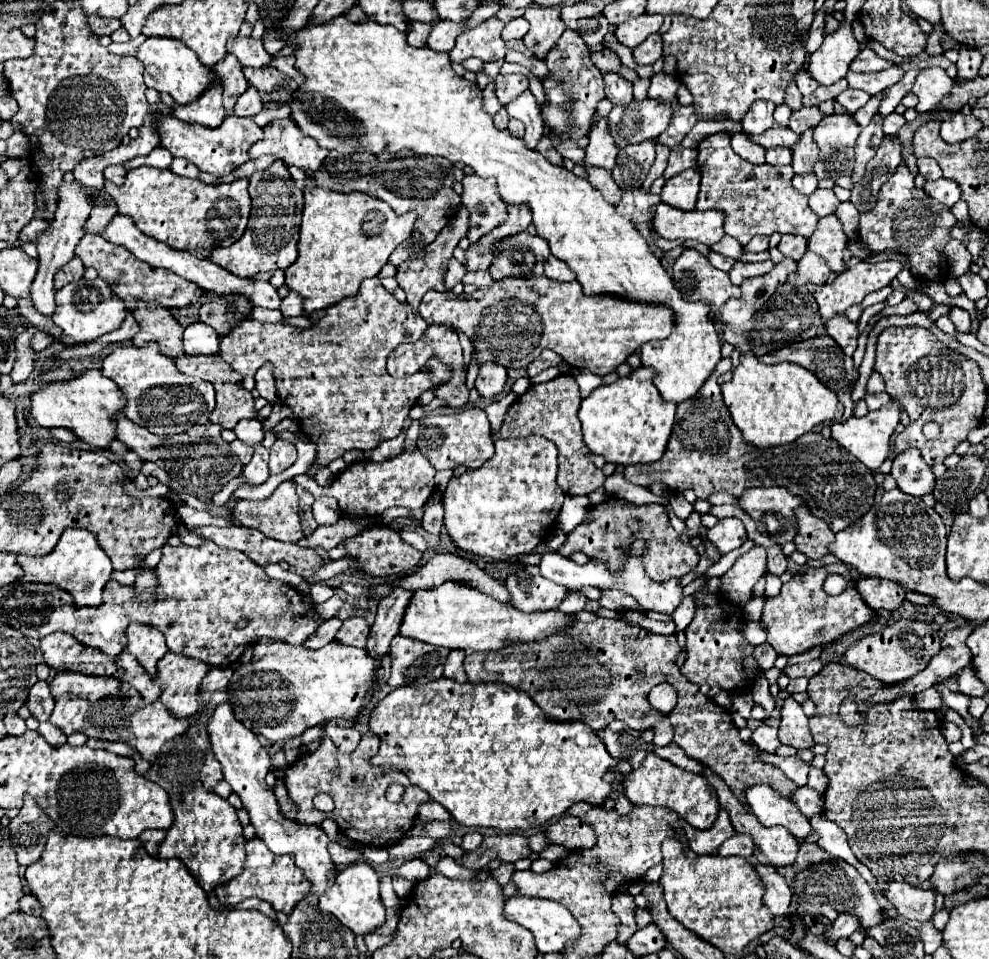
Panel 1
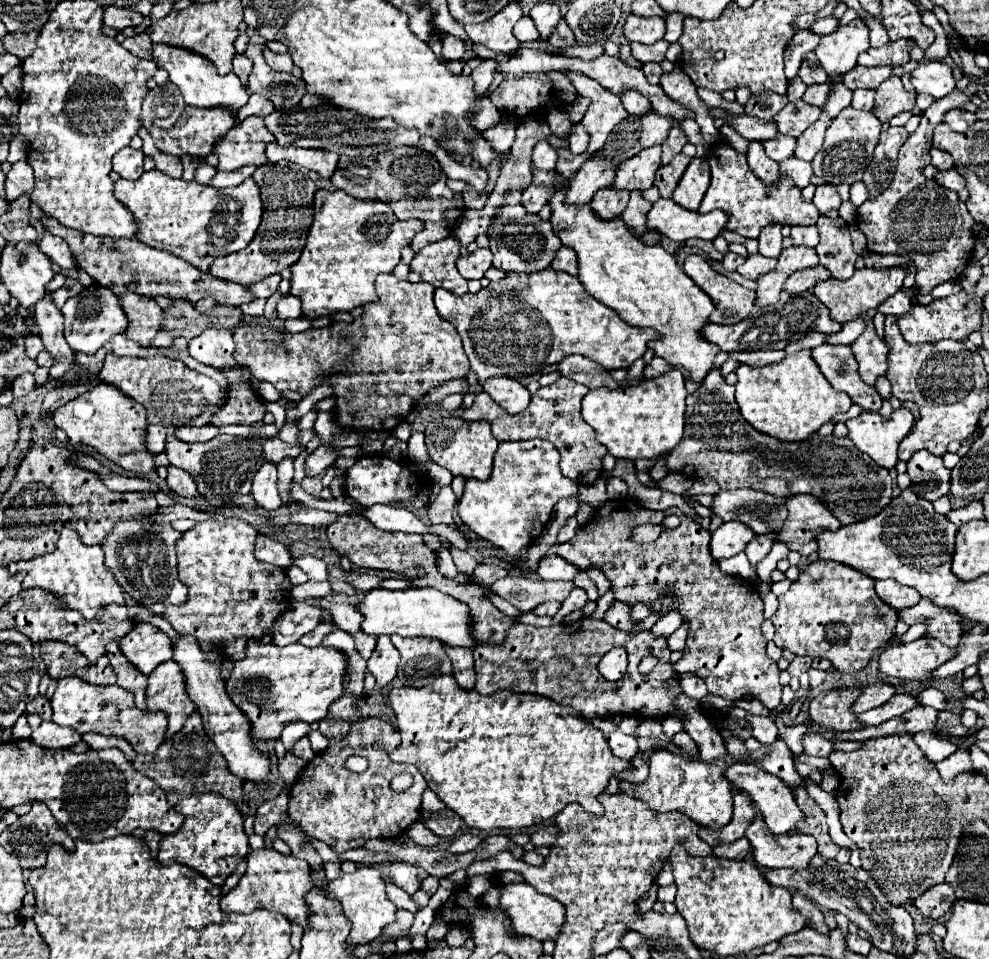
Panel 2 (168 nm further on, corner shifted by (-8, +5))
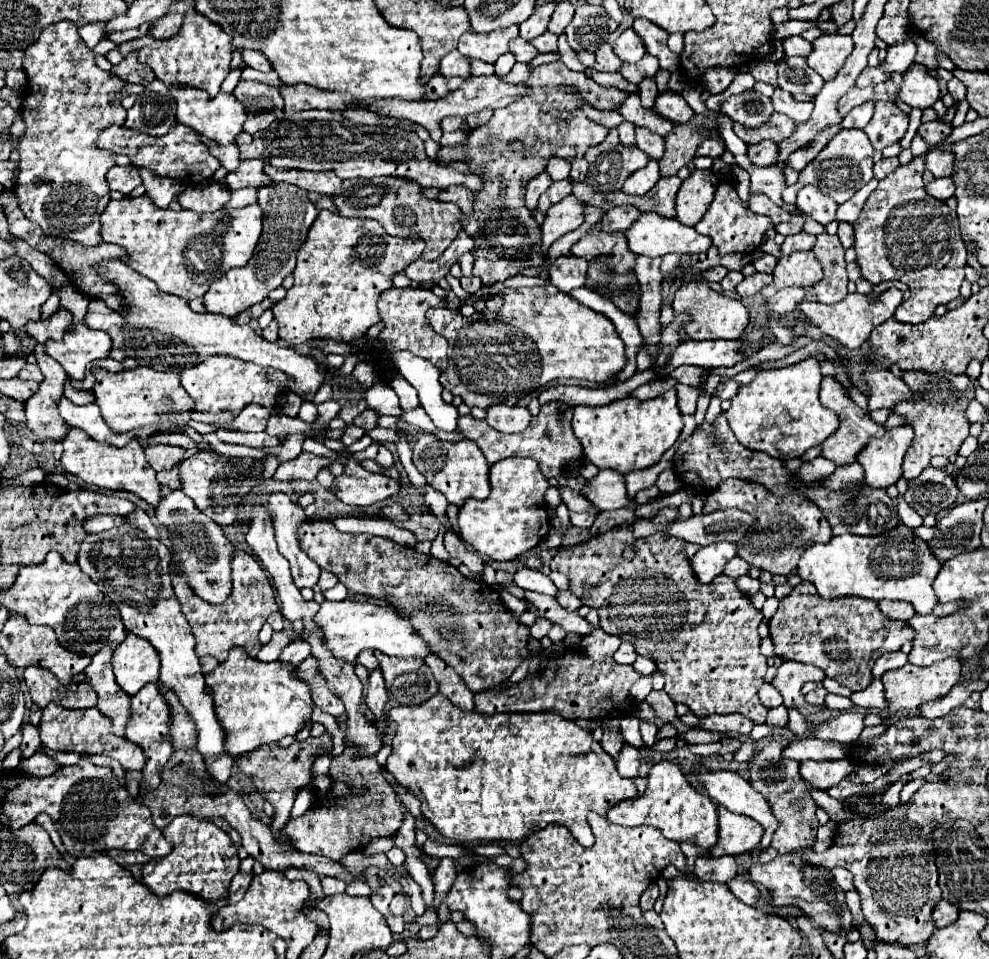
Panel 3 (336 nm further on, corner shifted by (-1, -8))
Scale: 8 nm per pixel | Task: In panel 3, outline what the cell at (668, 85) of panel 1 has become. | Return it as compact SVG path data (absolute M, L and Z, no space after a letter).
M661 93L655 101L655 107L653 107L663 119L675 123L675 125L681 125L685 121L689 121L689 117L693 115L693 109L687 105L687 101L679 95L679 93Z

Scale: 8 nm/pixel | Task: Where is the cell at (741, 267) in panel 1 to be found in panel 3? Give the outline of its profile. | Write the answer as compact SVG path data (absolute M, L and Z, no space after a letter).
M755 273L751 277L745 277L739 285L737 285L737 295L739 297L753 297L755 293L759 293L765 285L769 285L773 281L771 275L765 273Z

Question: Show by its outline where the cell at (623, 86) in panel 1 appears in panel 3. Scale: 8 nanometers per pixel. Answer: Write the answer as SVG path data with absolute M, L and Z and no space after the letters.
M637 129L637 147L649 155L653 161L661 161L665 153L665 141L661 135L651 133L649 129Z

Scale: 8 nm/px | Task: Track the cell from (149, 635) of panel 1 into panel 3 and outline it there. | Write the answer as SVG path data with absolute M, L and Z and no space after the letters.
M127 635L113 651L111 663L117 685L129 695L135 695L147 683L159 681L159 653L141 637Z

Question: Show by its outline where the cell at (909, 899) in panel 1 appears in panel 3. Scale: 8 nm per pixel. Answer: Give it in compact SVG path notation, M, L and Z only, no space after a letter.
M941 901L935 911L933 911L933 921L937 927L947 927L951 925L953 921L957 921L957 915L959 915L959 909L955 905L951 905L949 901Z

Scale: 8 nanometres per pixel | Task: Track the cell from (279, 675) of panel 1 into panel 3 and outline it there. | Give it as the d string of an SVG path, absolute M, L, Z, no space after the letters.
M233 647L229 657L205 675L205 683L213 695L215 713L225 731L225 753L231 757L249 753L263 743L295 735L301 725L311 719L313 701L309 697L309 685L293 677L293 665L251 659L241 647Z

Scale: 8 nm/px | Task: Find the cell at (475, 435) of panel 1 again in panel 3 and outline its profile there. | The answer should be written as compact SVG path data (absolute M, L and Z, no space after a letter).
M423 433L413 447L413 463L425 475L427 483L443 493L449 503L463 507L467 499L487 499L491 485L489 485L489 463L477 445L471 439L463 439L459 443L447 443L437 439L435 435Z

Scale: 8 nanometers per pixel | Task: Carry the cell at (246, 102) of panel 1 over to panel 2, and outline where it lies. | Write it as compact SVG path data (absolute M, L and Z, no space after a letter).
M252 94L248 104L238 112L238 120L244 120L246 116L262 116L264 118L270 112L274 112L274 104L260 94Z

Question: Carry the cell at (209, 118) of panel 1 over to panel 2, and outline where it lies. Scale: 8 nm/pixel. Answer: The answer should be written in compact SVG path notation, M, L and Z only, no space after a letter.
M186 106L182 112L182 116L178 118L178 122L168 128L168 130L150 130L154 144L158 146L158 150L172 154L172 156L182 156L182 154L190 154L190 156L208 156L212 152L212 144L224 136L224 132L230 130L230 126L234 126L236 118L232 116L232 112L228 108L194 108L194 106Z

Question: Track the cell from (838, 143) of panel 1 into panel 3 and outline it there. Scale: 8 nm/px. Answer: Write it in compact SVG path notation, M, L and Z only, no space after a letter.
M841 129L827 147L811 161L799 175L799 181L793 185L797 191L805 185L815 185L821 193L827 193L833 201L845 203L855 195L857 189L861 189L865 183L873 179L873 147L867 139L865 131L857 129Z

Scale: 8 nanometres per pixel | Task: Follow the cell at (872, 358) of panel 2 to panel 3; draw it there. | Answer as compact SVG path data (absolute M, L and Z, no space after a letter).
M869 365L869 371L863 377L867 379L867 385L869 385L869 411L875 411L875 409L893 409L901 401L913 401L911 389L899 377L895 377L887 369L873 369Z

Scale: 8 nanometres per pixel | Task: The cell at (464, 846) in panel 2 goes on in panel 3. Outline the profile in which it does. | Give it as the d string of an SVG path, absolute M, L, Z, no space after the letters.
M449 857L441 859L441 865L439 865L439 869L433 873L435 899L433 899L433 903L429 905L433 911L437 911L437 909L441 907L441 903L443 903L443 897L445 897L445 895L451 891L455 877L457 877L457 871L455 871L455 861L453 861L453 859L449 859Z

